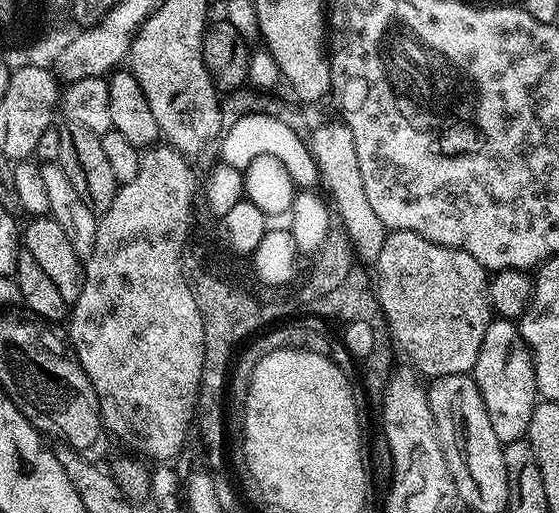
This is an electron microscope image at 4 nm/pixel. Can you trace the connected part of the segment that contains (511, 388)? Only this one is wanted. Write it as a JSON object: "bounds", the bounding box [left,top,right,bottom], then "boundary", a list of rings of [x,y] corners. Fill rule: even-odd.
{"bounds":[472,320,540,443],"boundary":[[[491,320],[488,331],[484,331],[484,343],[480,343],[480,355],[476,355],[472,376],[484,399],[496,439],[504,443],[523,440],[529,434],[532,411],[540,400],[540,394],[530,348],[522,337],[521,328],[513,320]]]}

